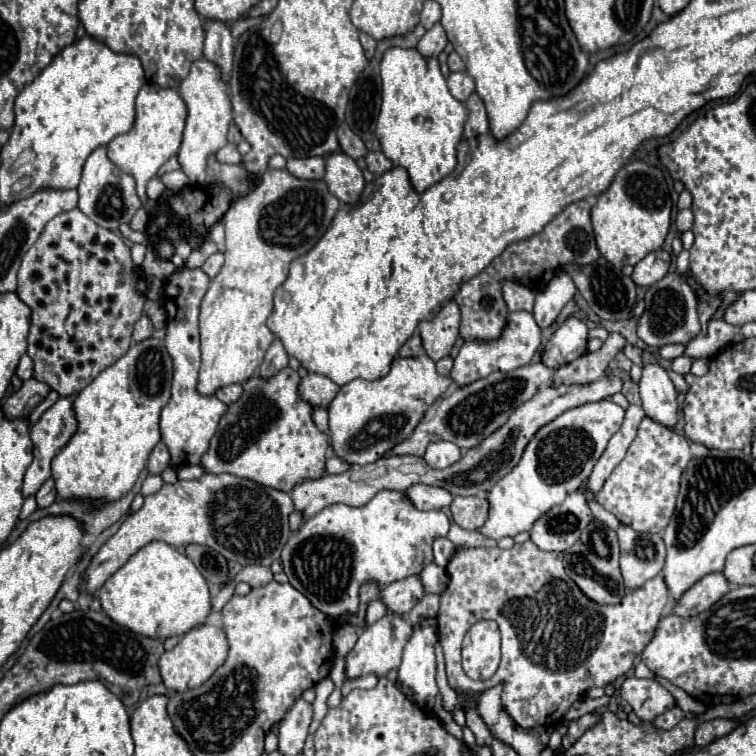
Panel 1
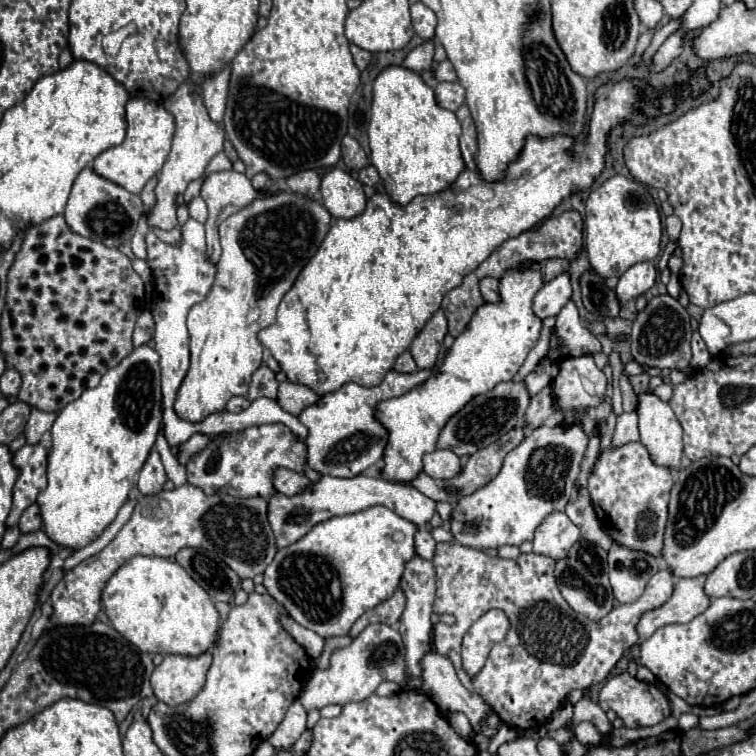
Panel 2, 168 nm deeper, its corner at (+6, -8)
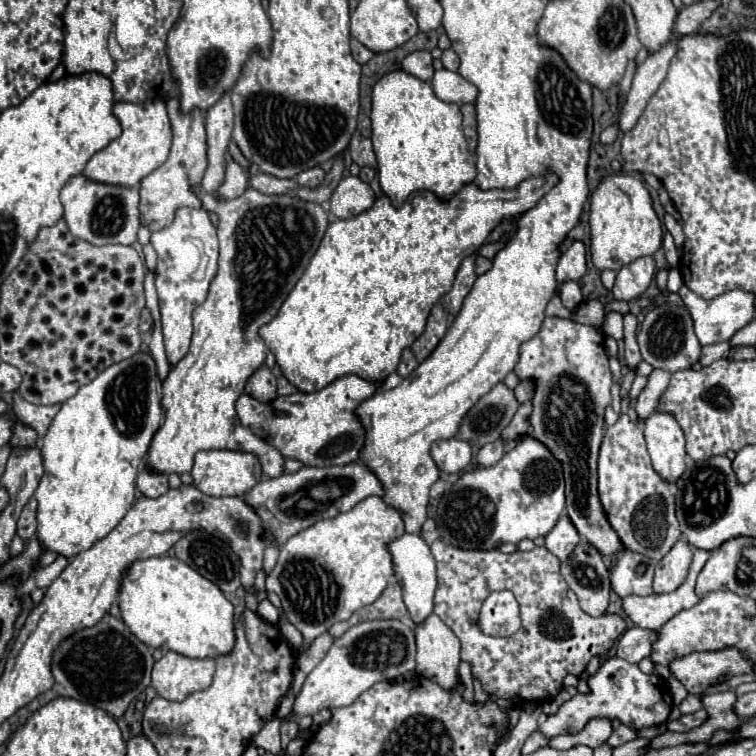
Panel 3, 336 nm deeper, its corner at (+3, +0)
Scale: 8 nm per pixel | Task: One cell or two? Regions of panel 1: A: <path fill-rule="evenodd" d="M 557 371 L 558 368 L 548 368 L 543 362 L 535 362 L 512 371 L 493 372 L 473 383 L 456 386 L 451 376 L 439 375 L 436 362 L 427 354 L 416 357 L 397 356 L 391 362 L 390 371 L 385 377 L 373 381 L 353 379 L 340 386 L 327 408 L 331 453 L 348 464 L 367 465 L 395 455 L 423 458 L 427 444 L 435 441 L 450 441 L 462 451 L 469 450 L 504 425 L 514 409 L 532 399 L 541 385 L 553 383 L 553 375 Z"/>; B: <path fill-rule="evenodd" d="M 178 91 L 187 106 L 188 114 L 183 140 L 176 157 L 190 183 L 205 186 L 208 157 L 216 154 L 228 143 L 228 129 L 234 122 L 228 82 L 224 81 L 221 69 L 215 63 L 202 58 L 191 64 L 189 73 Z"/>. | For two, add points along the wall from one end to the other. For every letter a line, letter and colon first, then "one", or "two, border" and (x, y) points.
A: two, border (454, 385), (429, 408), (412, 433), (387, 451), (384, 457)
B: one

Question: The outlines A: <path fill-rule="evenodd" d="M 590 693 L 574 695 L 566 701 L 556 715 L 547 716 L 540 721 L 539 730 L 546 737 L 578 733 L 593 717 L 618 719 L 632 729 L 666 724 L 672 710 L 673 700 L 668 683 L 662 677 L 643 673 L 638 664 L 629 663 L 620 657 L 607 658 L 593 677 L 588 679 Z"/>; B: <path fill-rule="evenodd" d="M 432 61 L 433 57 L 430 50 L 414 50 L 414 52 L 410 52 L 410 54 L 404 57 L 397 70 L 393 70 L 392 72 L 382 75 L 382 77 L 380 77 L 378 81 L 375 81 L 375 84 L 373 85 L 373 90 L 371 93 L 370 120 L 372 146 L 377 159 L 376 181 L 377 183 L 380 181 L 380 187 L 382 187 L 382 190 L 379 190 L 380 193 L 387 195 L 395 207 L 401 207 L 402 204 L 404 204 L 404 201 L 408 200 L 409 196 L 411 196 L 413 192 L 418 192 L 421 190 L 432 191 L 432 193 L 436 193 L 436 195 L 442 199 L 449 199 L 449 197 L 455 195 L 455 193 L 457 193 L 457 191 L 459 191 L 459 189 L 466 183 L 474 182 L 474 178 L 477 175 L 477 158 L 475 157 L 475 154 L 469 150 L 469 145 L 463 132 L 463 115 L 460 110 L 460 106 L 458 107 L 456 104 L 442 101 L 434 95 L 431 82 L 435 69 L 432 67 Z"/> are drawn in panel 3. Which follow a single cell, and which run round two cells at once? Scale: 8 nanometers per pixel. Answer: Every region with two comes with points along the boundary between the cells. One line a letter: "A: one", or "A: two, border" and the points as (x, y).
A: one
B: two, border (399, 67), (415, 76), (430, 82)

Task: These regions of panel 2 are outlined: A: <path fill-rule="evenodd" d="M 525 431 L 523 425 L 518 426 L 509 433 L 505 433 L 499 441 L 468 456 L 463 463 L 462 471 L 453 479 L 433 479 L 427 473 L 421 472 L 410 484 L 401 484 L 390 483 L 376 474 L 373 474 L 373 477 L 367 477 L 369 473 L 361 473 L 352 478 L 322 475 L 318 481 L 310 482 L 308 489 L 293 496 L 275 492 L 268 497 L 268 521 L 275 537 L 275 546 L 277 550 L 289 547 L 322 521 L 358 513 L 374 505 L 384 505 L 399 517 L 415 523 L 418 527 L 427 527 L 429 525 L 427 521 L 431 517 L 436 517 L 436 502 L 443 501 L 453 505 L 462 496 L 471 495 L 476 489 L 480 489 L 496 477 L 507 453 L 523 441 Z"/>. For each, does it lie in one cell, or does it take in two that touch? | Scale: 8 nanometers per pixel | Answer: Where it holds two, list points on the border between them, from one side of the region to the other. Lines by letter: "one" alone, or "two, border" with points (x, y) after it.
A: two, border (409, 484), (429, 496), (435, 502)

